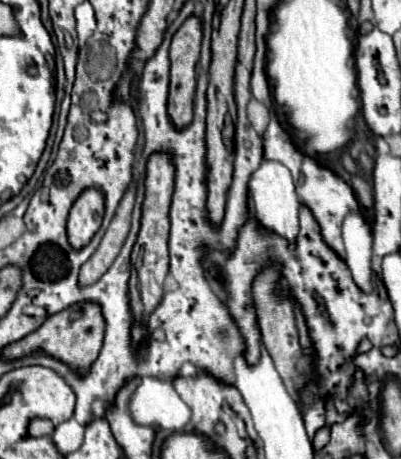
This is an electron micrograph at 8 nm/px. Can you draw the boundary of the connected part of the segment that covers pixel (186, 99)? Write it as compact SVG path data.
M189 17L181 29L173 35L171 41L171 83L169 83L169 101L167 101L167 113L171 117L171 123L175 129L183 129L193 119L193 97L195 97L195 65L199 61L199 47L201 47L201 21L199 17Z

